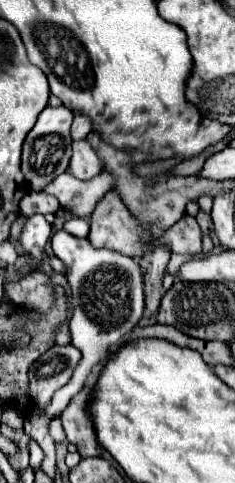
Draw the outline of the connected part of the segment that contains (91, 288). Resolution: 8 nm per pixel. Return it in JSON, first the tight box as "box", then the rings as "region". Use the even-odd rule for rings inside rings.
{"box":[24,231,144,419],"region":[[[66,231],[54,233],[52,249],[54,255],[68,267],[66,277],[72,287],[72,305],[74,305],[74,315],[70,319],[70,333],[72,333],[72,345],[80,349],[82,359],[68,385],[64,385],[54,395],[52,403],[46,409],[38,409],[34,403],[24,403],[26,415],[44,415],[48,419],[58,417],[68,405],[68,401],[82,391],[82,387],[90,379],[90,373],[100,365],[100,359],[104,359],[108,349],[112,349],[112,345],[118,345],[132,331],[132,327],[138,323],[144,311],[142,269],[132,257],[112,249],[94,249],[88,243],[88,239],[78,239]]]}

